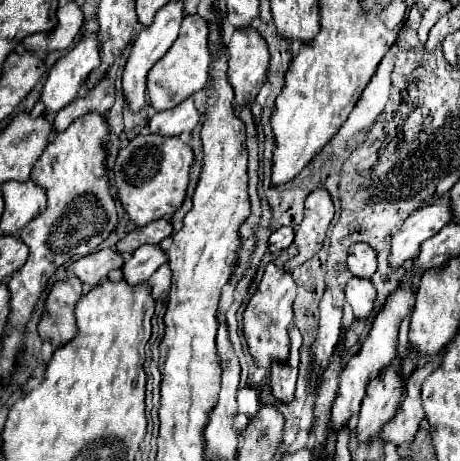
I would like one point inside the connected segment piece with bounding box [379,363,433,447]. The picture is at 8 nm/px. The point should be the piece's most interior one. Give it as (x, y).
(402, 428)

